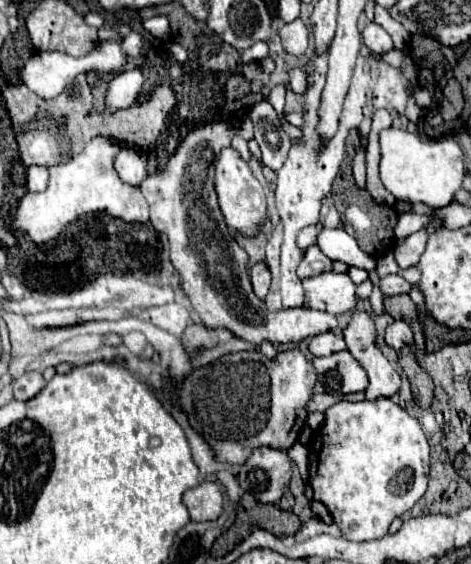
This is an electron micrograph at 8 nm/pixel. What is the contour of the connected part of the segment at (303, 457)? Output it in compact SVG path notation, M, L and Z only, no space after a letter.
M296 441L292 447L287 451L287 454L291 460L293 460L300 472L300 475L304 482L309 479L309 450L306 446Z

